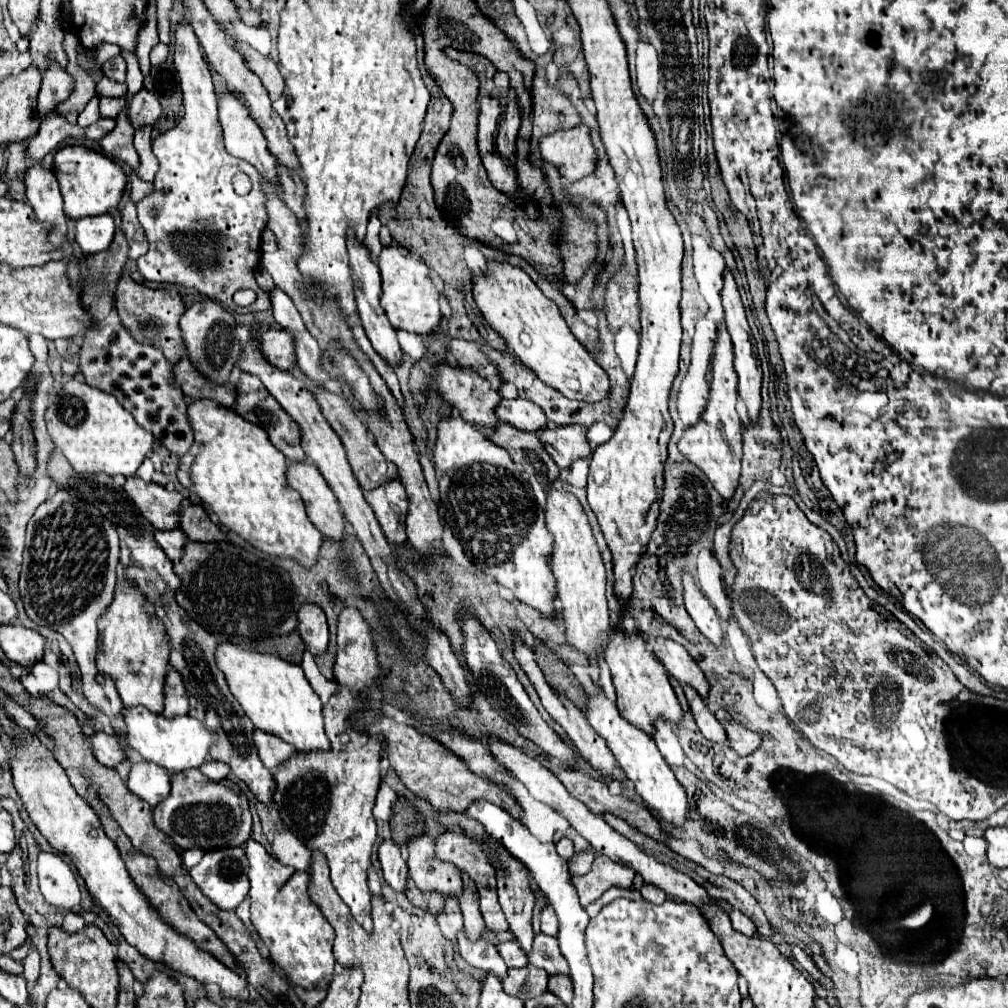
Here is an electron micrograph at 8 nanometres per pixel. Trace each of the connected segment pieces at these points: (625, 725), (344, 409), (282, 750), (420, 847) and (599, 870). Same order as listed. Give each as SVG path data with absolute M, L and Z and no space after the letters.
M599 692L597 698L589 696L587 720L605 738L605 742L607 742L609 750L613 752L617 764L621 766L625 776L635 784L637 794L643 798L645 806L649 810L653 810L657 820L661 820L665 824L671 824L675 828L685 826L687 812L689 812L687 794L685 794L683 786L677 782L677 778L675 778L673 770L669 768L669 764L661 758L661 752L659 752L655 740L647 738L647 734L643 734L641 730L631 726L627 720L623 720L617 712L617 706L613 702L609 702L603 692Z
M311 384L311 392L317 400L317 404L321 406L321 412L323 416L327 418L329 426L337 432L337 436L341 438L343 446L345 446L345 452L347 452L347 460L353 468L353 474L355 478L359 480L359 485L363 491L370 491L381 484L381 482L387 482L391 478L397 478L397 468L385 460L385 456L381 454L381 450L377 448L377 444L373 440L369 440L367 436L367 428L365 424L357 418L357 414L351 410L351 404L347 398L343 396L337 396L333 392L329 392L327 388L319 386L319 384Z
M229 642L219 644L215 660L219 670L225 674L231 692L243 706L245 714L251 718L255 728L259 728L255 730L253 738L259 750L259 758L269 772L283 766L295 754L295 748L299 752L311 752L311 750L327 750L331 746L323 730L321 700L311 688L309 680L305 678L301 666L285 662L273 654L243 650Z
M417 836L407 844L407 866L409 878L419 890L439 892L445 898L455 898L463 894L461 872L449 862L439 862L433 852L433 838Z
M597 854L591 872L585 876L573 878L573 884L579 892L581 906L587 906L593 900L597 900L605 890L609 890L611 886L631 888L633 878L635 878L635 870L617 864L617 862L609 860L607 856Z

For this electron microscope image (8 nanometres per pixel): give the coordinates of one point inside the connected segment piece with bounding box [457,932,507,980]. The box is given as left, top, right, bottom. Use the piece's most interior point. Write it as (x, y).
(482, 955)

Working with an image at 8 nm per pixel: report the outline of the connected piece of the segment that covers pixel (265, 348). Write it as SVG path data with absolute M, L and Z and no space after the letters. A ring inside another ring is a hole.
M269 328L257 332L257 344L263 354L263 358L279 368L279 370L289 370L295 364L295 354L293 354L293 340L285 330L279 328Z

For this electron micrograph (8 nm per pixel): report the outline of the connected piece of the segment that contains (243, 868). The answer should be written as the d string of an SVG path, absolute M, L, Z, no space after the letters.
M221 848L215 852L207 852L203 860L189 870L191 878L199 886L199 890L221 910L233 912L249 894L249 878L247 878L247 858L243 848Z

